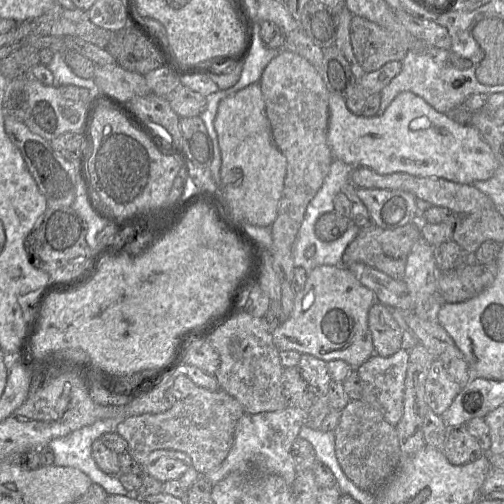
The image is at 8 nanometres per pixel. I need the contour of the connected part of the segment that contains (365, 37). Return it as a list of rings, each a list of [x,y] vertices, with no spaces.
[[[358,15],[351,20],[351,43],[363,70],[374,72],[391,61],[402,61],[409,49],[396,32]]]

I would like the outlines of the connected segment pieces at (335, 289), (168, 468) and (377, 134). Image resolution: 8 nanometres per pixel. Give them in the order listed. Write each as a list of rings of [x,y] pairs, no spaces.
[[[320,265],[307,272],[301,291],[295,294],[292,313],[272,331],[279,351],[293,350],[326,363],[343,360],[356,369],[374,354],[368,311],[377,302],[372,290],[361,284],[344,265]]]
[[[159,449],[151,452],[142,470],[161,483],[168,480],[178,480],[191,467],[190,458],[183,452]]]
[[[410,91],[400,92],[382,115],[371,117],[352,113],[345,97],[330,93],[327,139],[334,159],[353,167],[367,167],[378,174],[407,173],[472,184],[490,179],[499,167],[475,127],[460,125]]]

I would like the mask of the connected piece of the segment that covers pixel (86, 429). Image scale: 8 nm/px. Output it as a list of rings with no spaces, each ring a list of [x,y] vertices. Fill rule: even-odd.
[[[108,418],[84,426],[71,434],[53,439],[49,446],[54,452],[54,465],[75,467],[90,477],[93,483],[105,489],[108,495],[128,496],[117,476],[104,473],[92,456],[92,443],[102,435],[114,432],[124,419]]]

